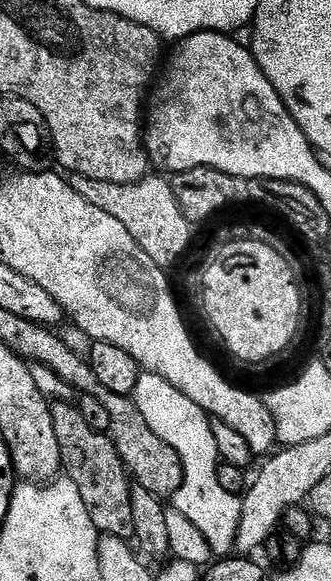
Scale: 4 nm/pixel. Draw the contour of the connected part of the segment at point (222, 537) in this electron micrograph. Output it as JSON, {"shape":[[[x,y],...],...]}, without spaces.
{"shape":[[[147,373],[140,376],[134,392],[134,402],[138,413],[146,417],[146,425],[150,425],[150,429],[154,429],[154,433],[158,433],[158,437],[162,437],[166,445],[170,445],[170,449],[181,453],[209,451],[209,455],[183,456],[184,480],[180,488],[170,496],[170,503],[175,511],[182,513],[182,517],[186,517],[186,521],[194,525],[194,529],[198,529],[198,533],[202,533],[202,537],[206,537],[208,550],[213,556],[231,556],[236,546],[238,521],[242,517],[244,500],[234,493],[226,493],[226,489],[222,489],[222,484],[218,482],[221,460],[212,454],[218,449],[218,444],[214,442],[213,420],[208,412],[194,405],[194,401],[190,401],[186,393],[174,389],[170,381]]]}

